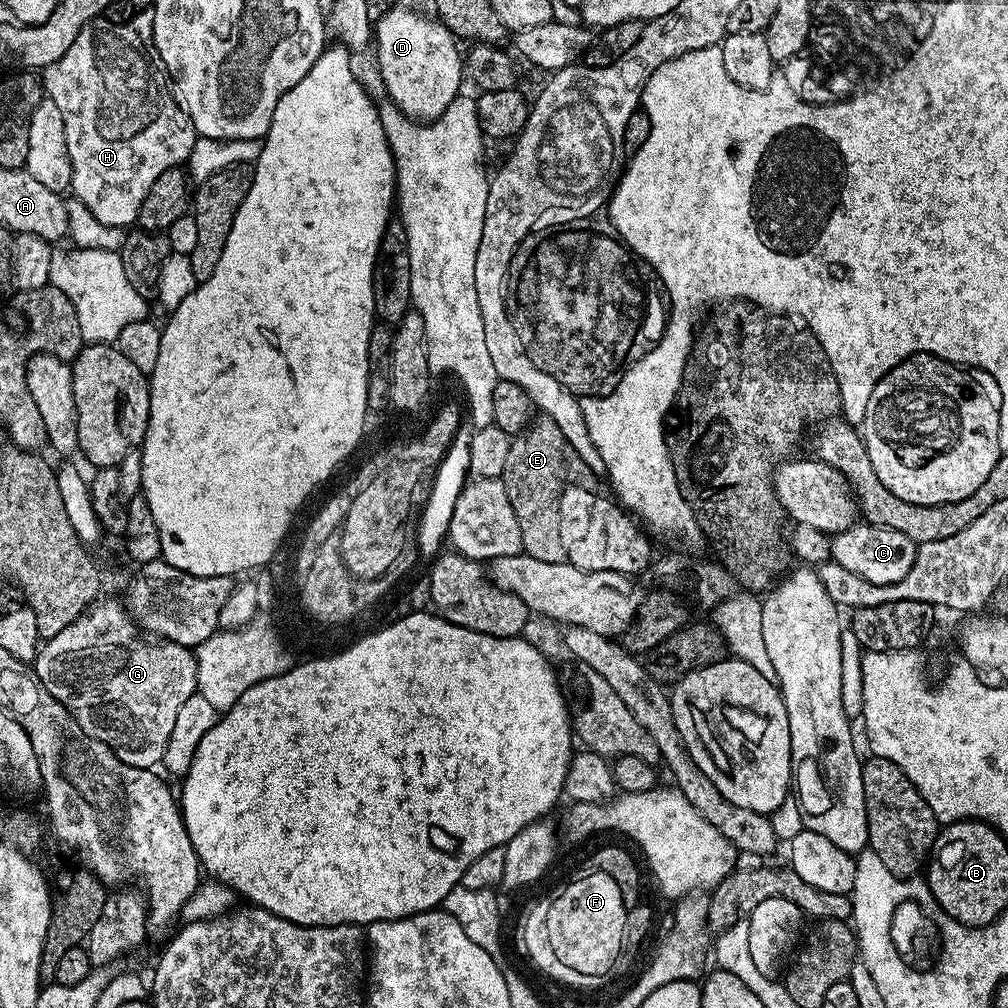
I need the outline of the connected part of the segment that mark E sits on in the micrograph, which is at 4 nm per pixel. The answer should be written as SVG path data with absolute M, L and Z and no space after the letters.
M541 415L539 419L533 422L532 428L513 439L502 479L521 527L523 553L538 562L567 563L567 552L560 533L560 510L552 500L550 502L550 495L559 495L575 477L589 479L592 473L576 451L568 447L566 438L562 438L562 430L554 426L552 419L546 415Z

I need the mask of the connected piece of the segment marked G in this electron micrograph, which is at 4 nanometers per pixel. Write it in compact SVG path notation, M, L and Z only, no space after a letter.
M103 600L93 603L84 615L66 626L66 630L41 643L34 661L34 676L55 700L66 706L87 736L111 748L123 764L155 769L164 759L178 710L182 710L186 698L197 695L196 653L163 638L152 642L156 644L147 644L127 607L121 601L119 604L116 600Z

